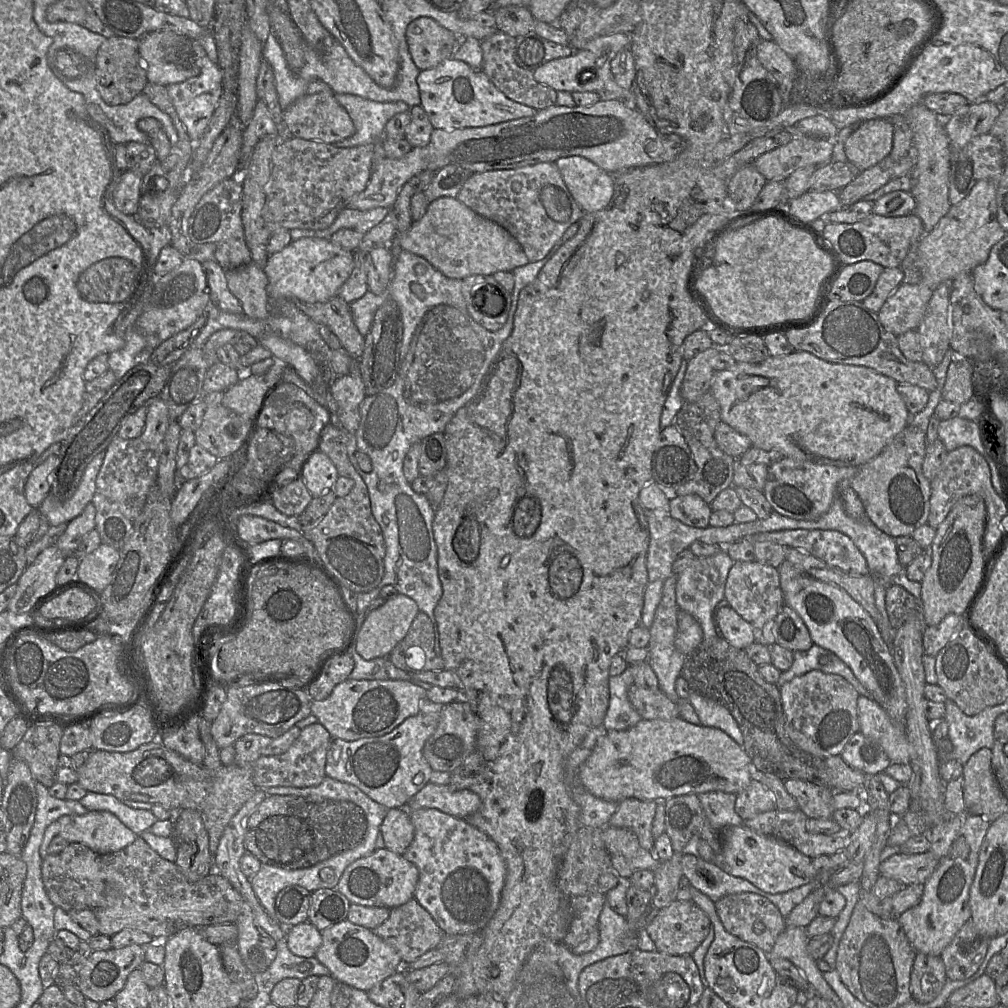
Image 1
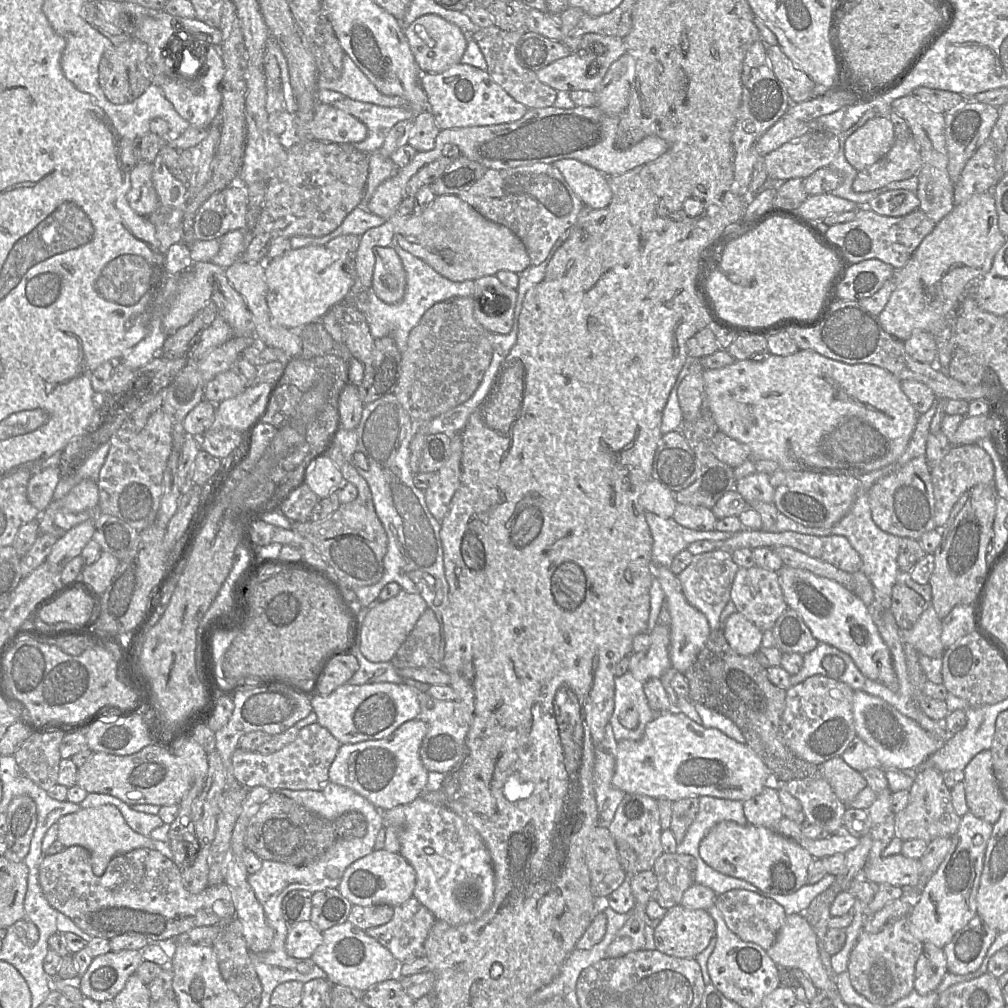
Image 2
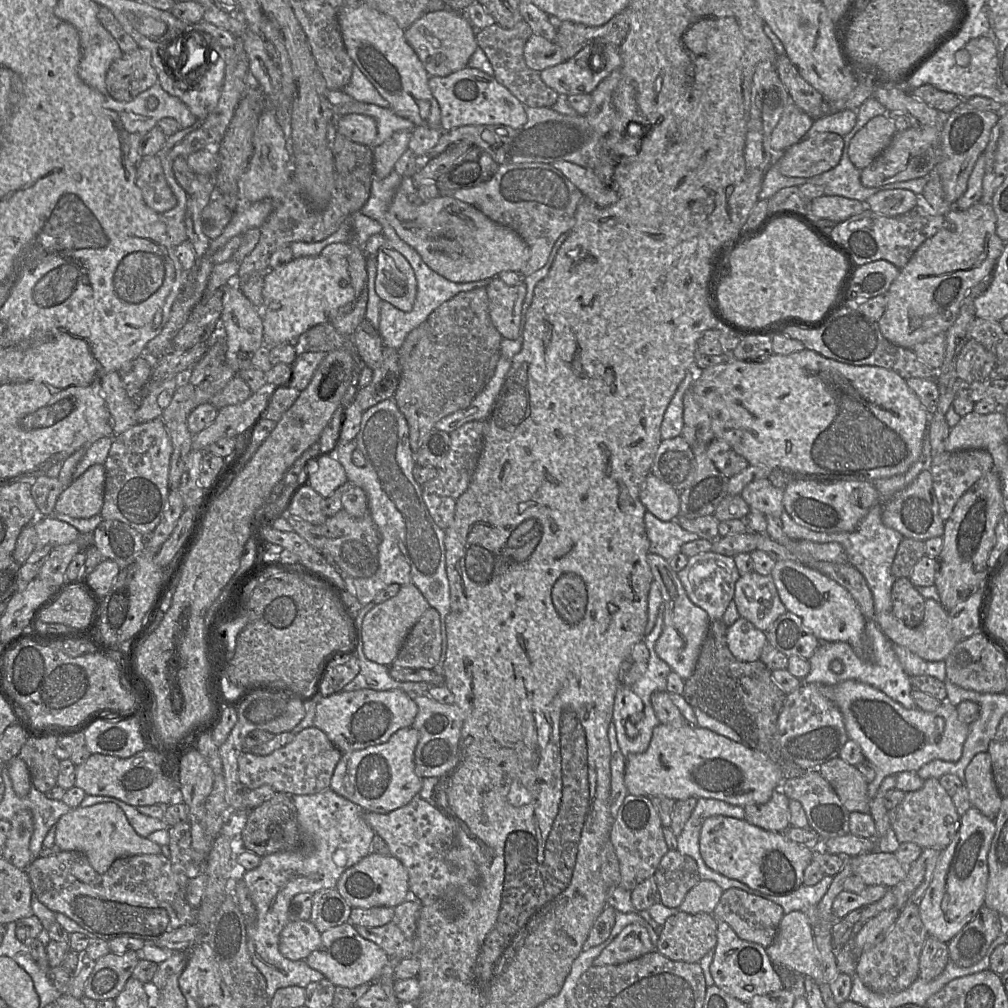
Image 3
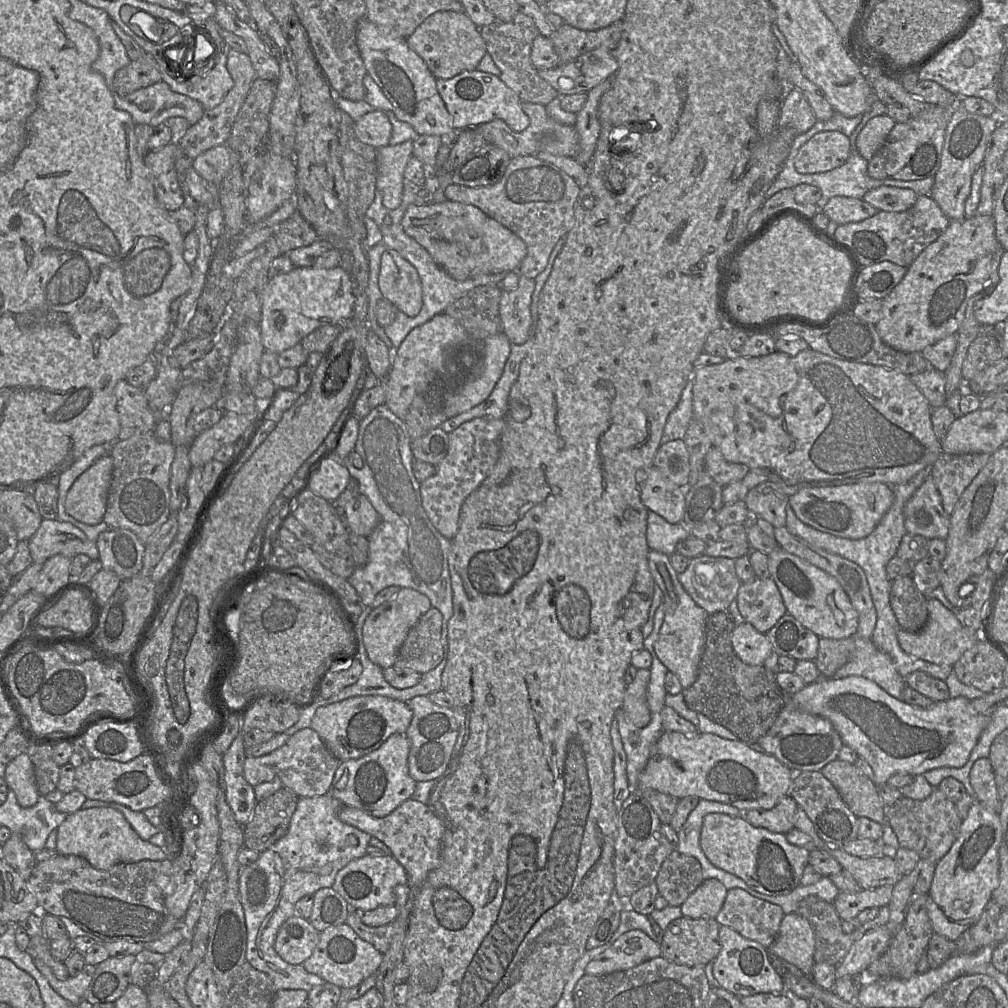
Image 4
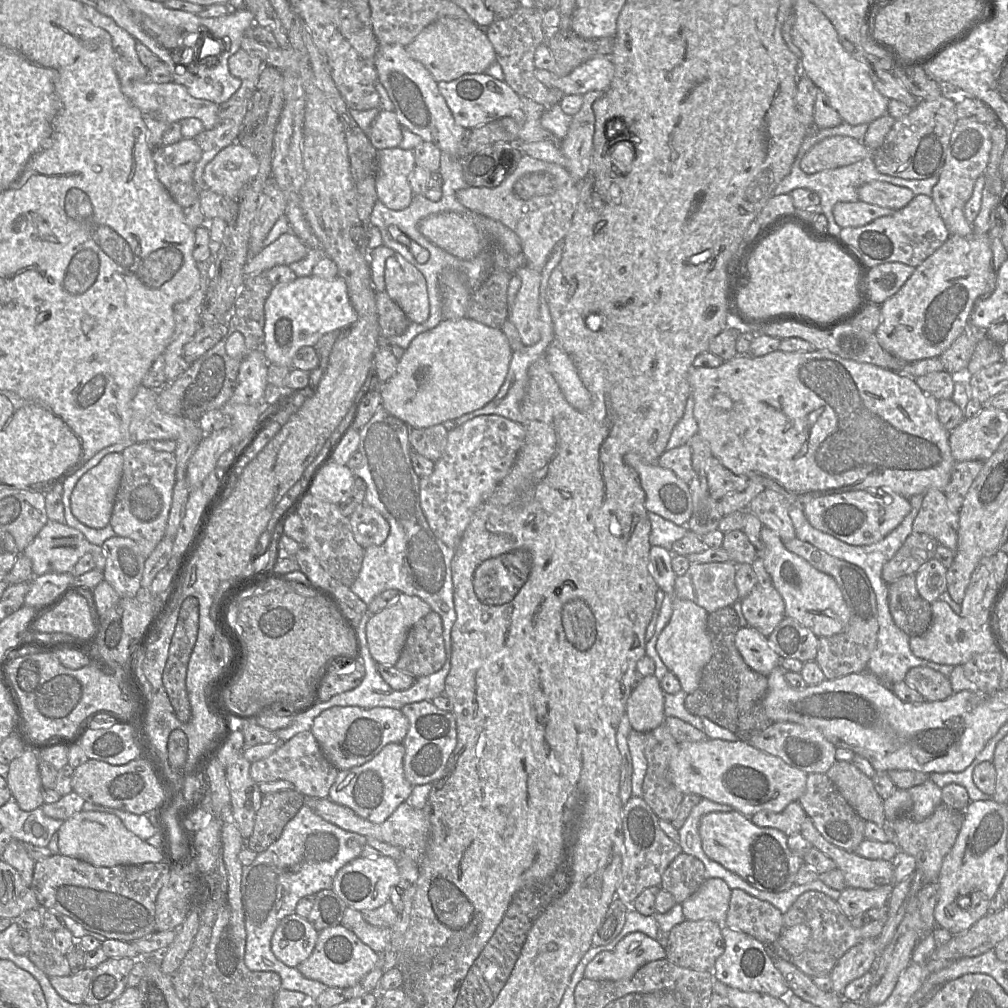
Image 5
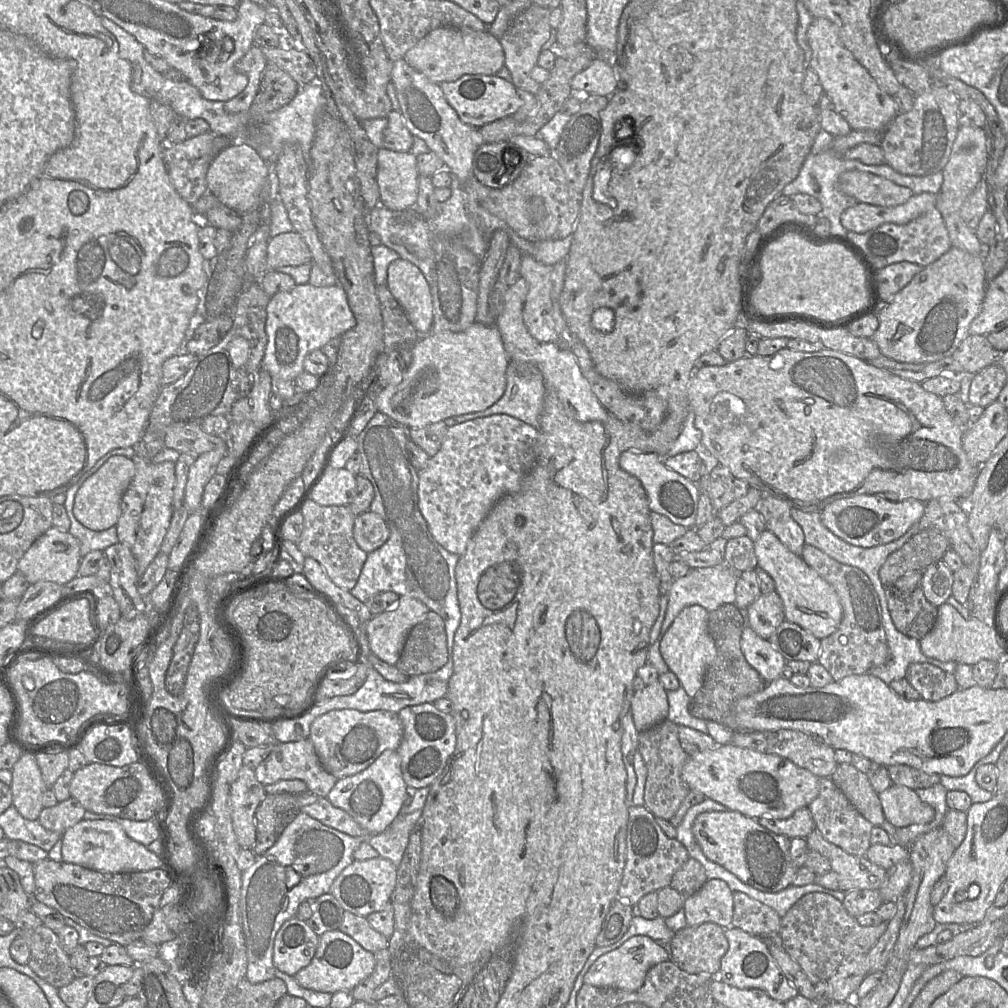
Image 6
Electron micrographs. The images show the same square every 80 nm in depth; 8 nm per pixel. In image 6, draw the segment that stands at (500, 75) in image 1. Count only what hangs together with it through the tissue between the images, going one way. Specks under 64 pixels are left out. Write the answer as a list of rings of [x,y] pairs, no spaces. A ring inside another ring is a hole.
[[[531,4],[519,13],[510,23],[506,32],[499,39],[504,51],[504,66],[511,73],[511,81],[516,89],[522,89],[536,95],[541,84],[531,77],[532,69],[537,65],[543,45],[549,40],[552,28],[549,23],[550,11],[547,8]]]

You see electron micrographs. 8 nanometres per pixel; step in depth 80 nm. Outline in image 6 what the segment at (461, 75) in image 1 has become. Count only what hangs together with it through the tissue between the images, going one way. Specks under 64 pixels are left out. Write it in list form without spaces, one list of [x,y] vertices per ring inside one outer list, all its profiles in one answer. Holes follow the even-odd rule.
[[[466,74],[454,82],[442,82],[439,85],[461,121],[477,128],[513,115],[524,104],[512,81],[496,75]]]

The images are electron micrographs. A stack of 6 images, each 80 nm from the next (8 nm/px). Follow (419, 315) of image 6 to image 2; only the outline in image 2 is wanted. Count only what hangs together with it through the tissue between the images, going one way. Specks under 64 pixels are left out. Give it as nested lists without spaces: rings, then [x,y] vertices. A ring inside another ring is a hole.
[[[390,246],[375,247],[372,289],[382,301],[399,303],[405,293],[406,272],[397,252]]]

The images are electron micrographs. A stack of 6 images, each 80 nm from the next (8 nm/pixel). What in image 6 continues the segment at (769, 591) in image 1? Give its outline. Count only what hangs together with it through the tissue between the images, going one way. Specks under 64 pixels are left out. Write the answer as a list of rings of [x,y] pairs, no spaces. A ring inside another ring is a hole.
[[[776,591],[762,593],[747,607],[747,612],[749,627],[764,639],[769,639],[786,620],[783,601]]]

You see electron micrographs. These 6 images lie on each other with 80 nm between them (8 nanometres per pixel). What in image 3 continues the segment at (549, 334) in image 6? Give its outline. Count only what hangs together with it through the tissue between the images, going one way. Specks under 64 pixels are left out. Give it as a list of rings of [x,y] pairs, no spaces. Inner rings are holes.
[[[499,277],[486,286],[491,321],[503,338],[518,339],[522,335],[522,307],[527,294],[526,284],[509,286]]]

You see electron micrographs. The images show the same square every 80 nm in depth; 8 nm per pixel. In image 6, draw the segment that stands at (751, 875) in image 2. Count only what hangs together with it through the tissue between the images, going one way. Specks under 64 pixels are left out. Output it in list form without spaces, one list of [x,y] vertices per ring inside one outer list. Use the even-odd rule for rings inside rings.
[[[707,811],[699,814],[693,834],[703,854],[723,866],[745,884],[763,892],[779,892],[792,885],[798,868],[789,853],[789,839],[763,827],[738,811]]]

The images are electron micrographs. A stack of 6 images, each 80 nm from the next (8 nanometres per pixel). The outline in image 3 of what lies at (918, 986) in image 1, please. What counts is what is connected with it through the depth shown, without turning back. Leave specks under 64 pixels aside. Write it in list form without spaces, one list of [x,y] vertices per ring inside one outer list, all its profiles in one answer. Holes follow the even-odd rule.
[[[929,936],[920,955],[918,977],[926,981],[933,980],[943,972],[948,962],[947,943]]]

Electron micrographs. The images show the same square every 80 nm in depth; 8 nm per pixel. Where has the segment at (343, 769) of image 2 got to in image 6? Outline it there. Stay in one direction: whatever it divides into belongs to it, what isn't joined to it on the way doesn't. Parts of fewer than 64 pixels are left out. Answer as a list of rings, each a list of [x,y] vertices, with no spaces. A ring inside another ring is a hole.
[[[387,749],[363,771],[338,779],[327,798],[335,807],[345,810],[368,834],[378,834],[401,813],[407,794],[401,757],[397,750]]]

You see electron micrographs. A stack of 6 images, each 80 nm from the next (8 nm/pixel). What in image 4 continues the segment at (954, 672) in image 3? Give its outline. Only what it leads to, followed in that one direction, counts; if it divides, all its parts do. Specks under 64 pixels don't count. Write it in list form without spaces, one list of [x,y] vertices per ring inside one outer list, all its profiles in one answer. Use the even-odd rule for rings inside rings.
[[[980,639],[953,665],[957,678],[965,685],[990,693],[1003,686],[1006,662],[989,643]]]

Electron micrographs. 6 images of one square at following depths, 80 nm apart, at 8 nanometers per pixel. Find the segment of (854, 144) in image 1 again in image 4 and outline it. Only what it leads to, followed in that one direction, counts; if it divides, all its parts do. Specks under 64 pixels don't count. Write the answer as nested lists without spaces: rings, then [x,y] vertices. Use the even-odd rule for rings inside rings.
[[[886,114],[875,116],[867,122],[856,139],[857,150],[865,160],[871,160],[883,146],[895,123]]]

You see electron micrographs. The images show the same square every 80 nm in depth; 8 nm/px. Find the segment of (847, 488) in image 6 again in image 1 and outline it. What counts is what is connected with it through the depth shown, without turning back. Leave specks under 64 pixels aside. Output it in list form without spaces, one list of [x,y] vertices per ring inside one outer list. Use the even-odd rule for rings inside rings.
[[[794,351],[786,356],[770,355],[760,363],[736,362],[730,369],[716,371],[710,391],[720,405],[721,421],[727,423],[739,433],[746,435],[751,440],[752,446],[765,451],[776,450],[781,452],[783,457],[806,460],[817,464],[860,467],[879,455],[894,437],[910,423],[910,414],[896,386],[897,382],[894,379],[880,374],[872,368],[831,363],[806,351]]]

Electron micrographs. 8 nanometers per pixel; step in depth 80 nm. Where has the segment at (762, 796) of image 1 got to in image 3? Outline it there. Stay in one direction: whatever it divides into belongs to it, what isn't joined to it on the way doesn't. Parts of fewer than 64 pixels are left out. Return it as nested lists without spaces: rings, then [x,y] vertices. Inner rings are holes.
[[[777,788],[768,802],[751,804],[744,808],[745,820],[771,832],[784,833],[790,825],[789,798]]]

